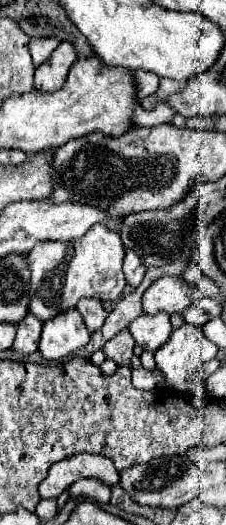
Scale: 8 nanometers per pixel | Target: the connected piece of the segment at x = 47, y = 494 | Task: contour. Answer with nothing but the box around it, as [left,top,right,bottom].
[39,455,119,499]

